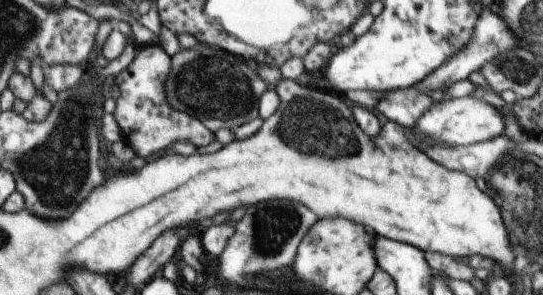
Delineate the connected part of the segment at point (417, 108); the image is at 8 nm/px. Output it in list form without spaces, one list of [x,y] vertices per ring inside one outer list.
[[[414,87],[389,91],[374,111],[388,121],[399,123],[405,128],[414,128],[414,124],[436,104],[426,93],[418,92]]]

